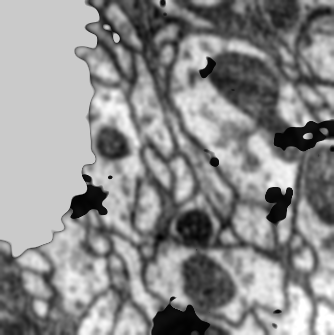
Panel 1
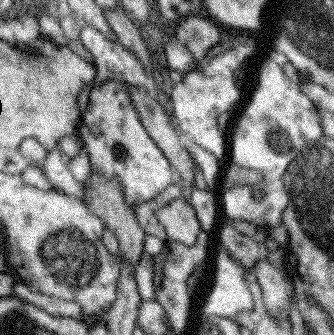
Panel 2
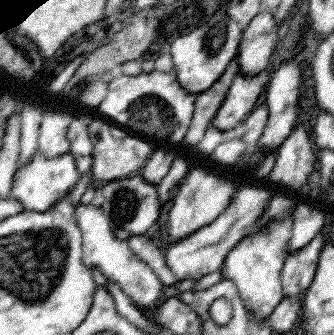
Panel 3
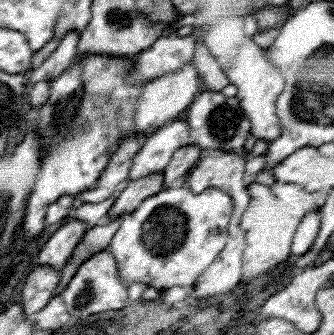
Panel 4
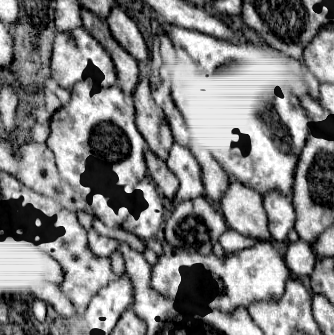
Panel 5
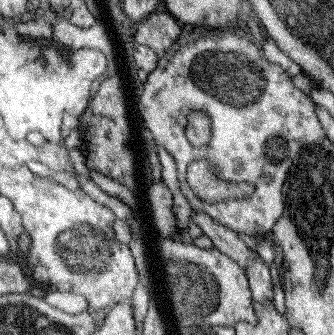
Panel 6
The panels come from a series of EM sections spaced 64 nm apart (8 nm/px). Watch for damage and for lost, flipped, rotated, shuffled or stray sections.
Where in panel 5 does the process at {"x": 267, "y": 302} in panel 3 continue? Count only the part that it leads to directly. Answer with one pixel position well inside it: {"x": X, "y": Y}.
{"x": 328, "y": 186}

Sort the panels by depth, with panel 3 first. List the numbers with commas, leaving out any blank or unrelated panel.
3, 4, 5, 1, 6, 2

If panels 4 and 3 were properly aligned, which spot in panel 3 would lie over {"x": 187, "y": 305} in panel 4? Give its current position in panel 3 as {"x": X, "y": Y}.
{"x": 111, "y": 56}

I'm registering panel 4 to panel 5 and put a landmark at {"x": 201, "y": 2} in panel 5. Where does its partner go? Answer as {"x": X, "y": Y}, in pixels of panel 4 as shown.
{"x": 0, "y": 193}

